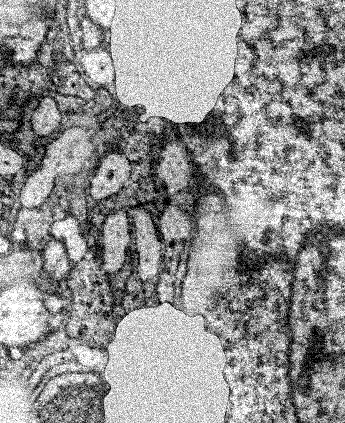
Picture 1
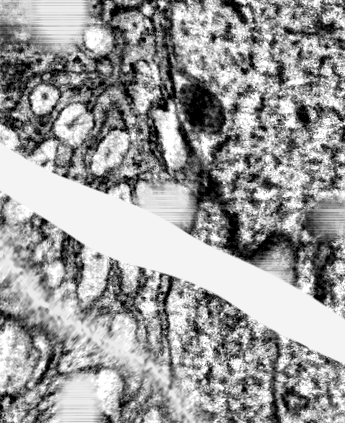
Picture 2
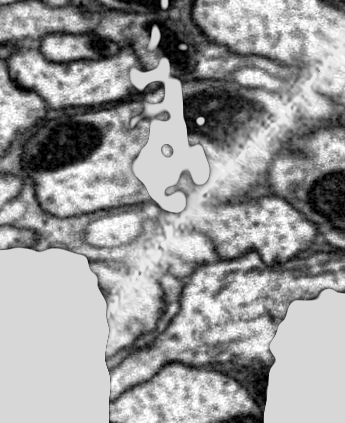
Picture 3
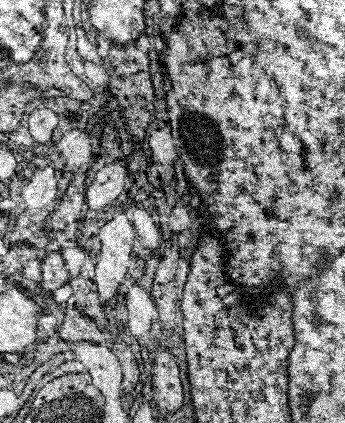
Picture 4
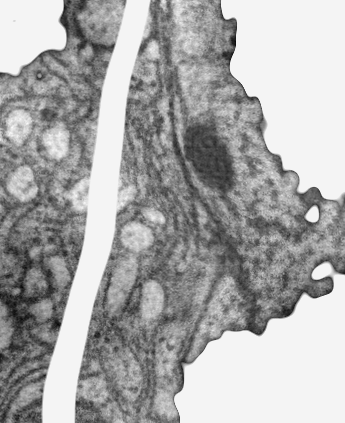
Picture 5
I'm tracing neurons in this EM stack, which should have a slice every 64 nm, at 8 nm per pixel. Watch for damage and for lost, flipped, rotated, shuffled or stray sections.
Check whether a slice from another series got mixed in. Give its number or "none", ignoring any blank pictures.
3

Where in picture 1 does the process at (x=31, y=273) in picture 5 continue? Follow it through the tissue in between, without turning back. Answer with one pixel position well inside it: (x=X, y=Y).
(x=56, y=262)

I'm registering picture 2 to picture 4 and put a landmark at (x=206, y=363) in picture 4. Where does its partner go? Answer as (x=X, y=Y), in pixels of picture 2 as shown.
(x=189, y=375)

